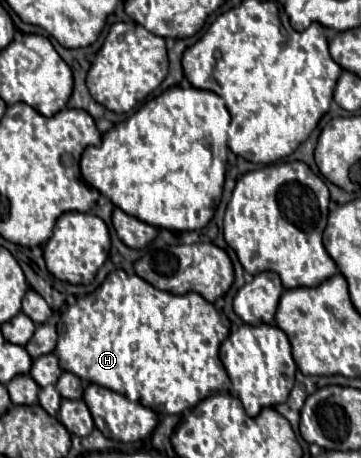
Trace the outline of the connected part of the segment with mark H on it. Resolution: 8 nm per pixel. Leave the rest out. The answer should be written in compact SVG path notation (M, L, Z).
M116 269L94 293L62 311L58 321L56 355L60 359L60 367L78 375L82 381L98 383L126 395L130 401L142 403L156 413L176 415L194 407L208 395L230 387L230 379L218 357L220 343L226 339L226 335L228 327L224 327L222 315L218 317L214 305L202 295L172 295L152 287L138 275L126 275L122 269Z

